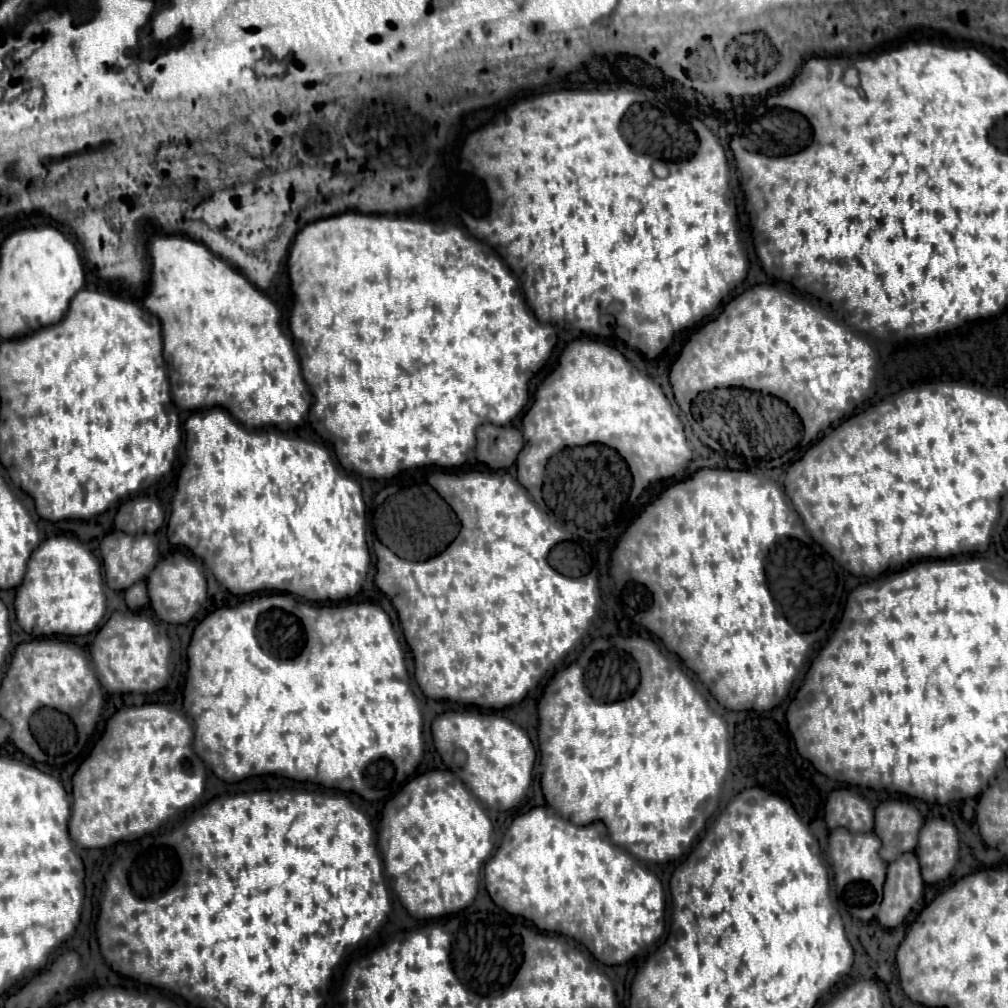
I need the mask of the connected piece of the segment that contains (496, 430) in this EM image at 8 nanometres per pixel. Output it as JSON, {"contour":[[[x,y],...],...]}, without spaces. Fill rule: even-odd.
{"contour":[[[482,424],[476,432],[476,458],[490,466],[492,470],[508,468],[516,462],[518,452],[524,448],[522,432],[510,424],[496,426],[496,424]]]}

